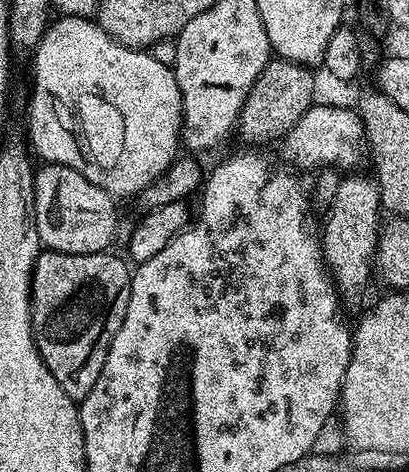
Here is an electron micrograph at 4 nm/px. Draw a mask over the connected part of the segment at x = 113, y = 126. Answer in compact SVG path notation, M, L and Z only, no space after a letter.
M60 16L49 25L45 30L42 40L37 44L32 58L32 99L28 102L28 138L32 141L31 149L36 149L35 157L43 160L45 163L57 162L63 166L74 168L78 172L82 172L82 176L86 176L86 180L90 180L94 184L98 184L107 194L113 196L133 196L140 190L150 185L152 181L158 180L160 176L168 169L172 162L178 158L176 149L182 146L182 119L184 117L184 105L182 104L182 96L180 89L176 83L176 76L173 67L158 64L158 60L154 60L151 53L145 52L140 48L124 46L121 42L117 42L115 38L111 38L106 30L103 30L95 20L91 17L78 18L75 16Z

